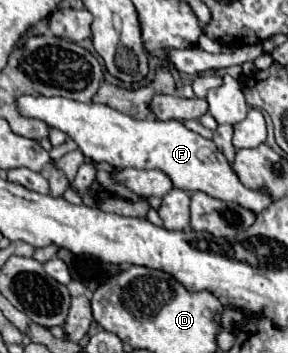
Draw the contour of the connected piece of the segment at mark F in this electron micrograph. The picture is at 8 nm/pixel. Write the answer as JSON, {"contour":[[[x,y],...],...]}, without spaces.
{"contour":[[[20,95],[16,99],[16,107],[20,111],[20,115],[24,117],[32,117],[32,119],[42,119],[48,127],[60,129],[64,131],[72,141],[76,141],[76,145],[80,147],[80,151],[90,157],[92,161],[106,161],[110,163],[114,169],[118,167],[136,167],[136,169],[160,169],[162,173],[166,173],[172,181],[174,187],[184,189],[184,191],[202,191],[210,197],[222,199],[222,201],[234,201],[246,209],[250,209],[252,213],[262,213],[270,203],[272,197],[268,193],[264,193],[262,189],[248,189],[238,175],[234,175],[234,169],[230,167],[230,163],[226,161],[226,157],[214,147],[214,143],[210,139],[200,137],[198,133],[186,129],[180,121],[170,119],[170,121],[156,121],[156,119],[134,119],[118,109],[112,109],[108,105],[100,105],[100,103],[80,103],[74,99],[66,99],[66,97],[44,97],[44,95]]]}

